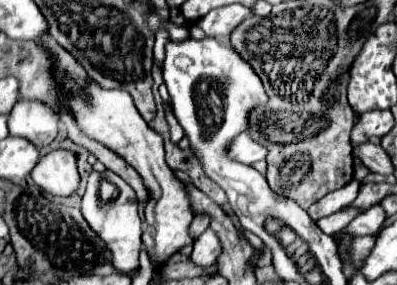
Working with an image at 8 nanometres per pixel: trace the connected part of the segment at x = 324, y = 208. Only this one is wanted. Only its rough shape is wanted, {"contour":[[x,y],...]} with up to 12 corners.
{"contour":[[352,179],[309,207],[318,221],[347,207],[357,197],[359,184]]}

